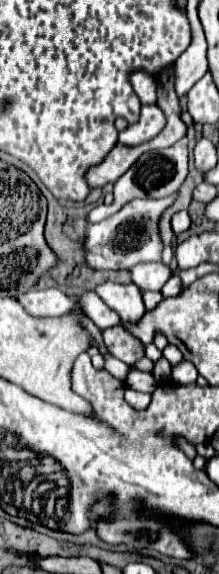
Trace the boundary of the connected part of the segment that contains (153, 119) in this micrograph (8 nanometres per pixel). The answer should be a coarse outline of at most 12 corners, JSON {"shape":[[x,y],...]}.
{"shape":[[157,104],[141,106],[139,122],[119,132],[119,144],[139,146],[165,126]]}

